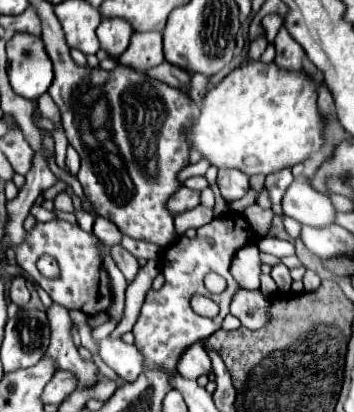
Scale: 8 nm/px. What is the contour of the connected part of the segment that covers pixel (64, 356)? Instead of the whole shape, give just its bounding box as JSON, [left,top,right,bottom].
[47,303,97,387]

